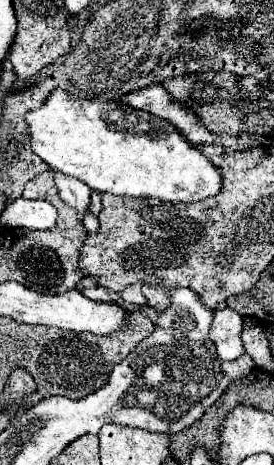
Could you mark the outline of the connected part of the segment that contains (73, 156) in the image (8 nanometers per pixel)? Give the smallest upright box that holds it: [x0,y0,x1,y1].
[25,88,223,202]

